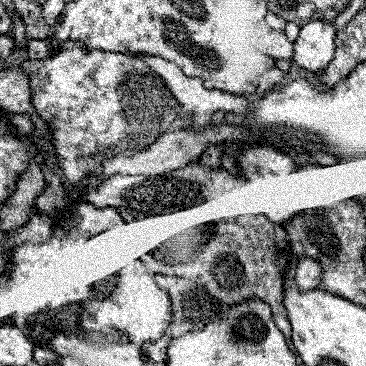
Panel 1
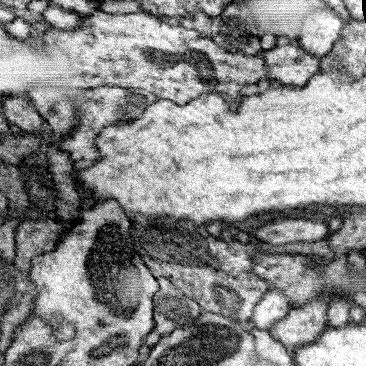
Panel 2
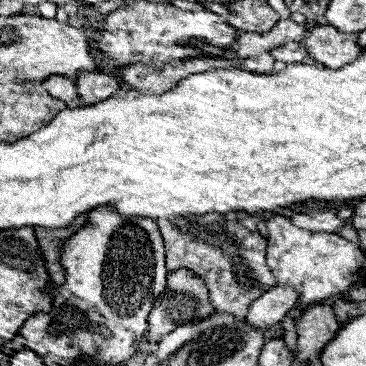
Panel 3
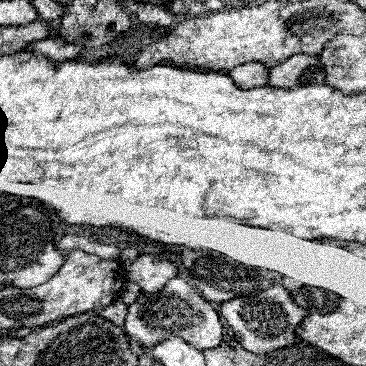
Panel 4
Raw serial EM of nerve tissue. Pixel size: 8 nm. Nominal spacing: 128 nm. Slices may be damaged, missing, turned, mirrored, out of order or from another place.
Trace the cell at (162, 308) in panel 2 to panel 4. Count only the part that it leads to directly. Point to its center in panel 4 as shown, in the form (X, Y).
(180, 309)

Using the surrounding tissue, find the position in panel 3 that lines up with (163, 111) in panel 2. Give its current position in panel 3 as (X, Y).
(171, 106)

